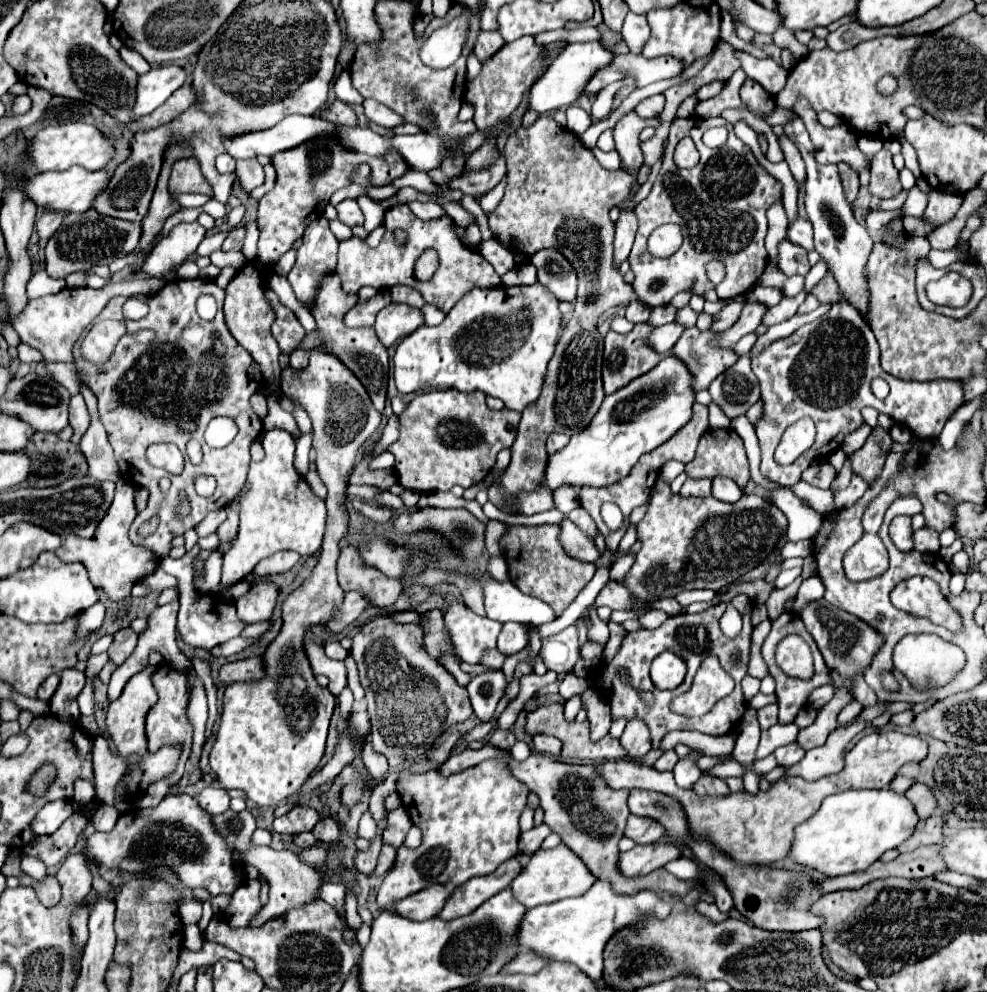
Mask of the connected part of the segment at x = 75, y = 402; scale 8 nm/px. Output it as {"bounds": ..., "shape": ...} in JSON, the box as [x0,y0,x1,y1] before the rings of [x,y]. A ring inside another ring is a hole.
{"bounds":[70,398,90,444],"shape":[[[72,398],[70,400],[70,426],[74,428],[74,436],[72,436],[72,442],[78,444],[82,434],[86,432],[90,424],[90,418],[88,418],[88,410],[86,410],[86,404],[84,404],[84,398]]]}

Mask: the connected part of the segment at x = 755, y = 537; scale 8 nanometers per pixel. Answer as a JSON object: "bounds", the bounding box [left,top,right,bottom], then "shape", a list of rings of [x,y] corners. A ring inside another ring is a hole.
{"bounds":[622,482,786,614],"shape":[[[658,482],[650,508],[642,522],[638,522],[642,548],[622,582],[634,596],[632,612],[642,614],[648,604],[676,596],[682,590],[708,588],[718,592],[730,586],[766,560],[786,530],[786,514],[760,496],[744,494],[742,500],[734,504],[714,498],[684,498],[672,494],[668,484]]]}

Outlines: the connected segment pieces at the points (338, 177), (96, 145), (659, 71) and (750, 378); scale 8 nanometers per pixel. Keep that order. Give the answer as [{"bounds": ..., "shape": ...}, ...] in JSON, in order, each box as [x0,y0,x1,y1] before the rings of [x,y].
[{"bounds":[258,136,410,264],"shape":[[[320,136],[320,140],[308,140],[308,144],[300,144],[288,152],[278,152],[272,158],[272,164],[276,168],[276,184],[268,194],[264,194],[264,198],[260,198],[258,206],[258,258],[264,264],[276,264],[278,258],[288,252],[298,238],[302,238],[308,222],[324,214],[330,196],[336,190],[352,184],[352,172],[362,162],[372,170],[372,186],[392,184],[392,180],[404,176],[410,170],[408,164],[396,156],[396,152],[388,152],[388,156],[364,156],[340,146],[340,140],[336,140],[336,136]]]},{"bounds":[30,122,114,172],"shape":[[[70,122],[70,124],[42,128],[30,146],[30,154],[40,172],[66,170],[74,164],[84,166],[86,170],[92,170],[92,172],[102,170],[112,160],[112,152],[114,152],[112,142],[98,128],[94,128],[90,124],[82,124],[82,122]]]},{"bounds":[586,53,684,94],"shape":[[[632,53],[625,54],[625,58],[620,56],[615,57],[608,68],[600,70],[588,82],[586,94],[596,94],[604,86],[608,86],[616,80],[624,80],[624,78],[636,78],[636,86],[642,88],[642,86],[648,86],[656,80],[674,78],[684,68],[684,64],[680,64],[680,60],[676,60],[674,56],[660,56],[660,58],[652,59]]]},{"bounds":[708,356,760,420],"shape":[[[742,356],[734,366],[722,372],[710,384],[708,392],[712,402],[716,402],[730,420],[746,414],[746,410],[760,398],[760,386],[750,368],[750,358]]]}]

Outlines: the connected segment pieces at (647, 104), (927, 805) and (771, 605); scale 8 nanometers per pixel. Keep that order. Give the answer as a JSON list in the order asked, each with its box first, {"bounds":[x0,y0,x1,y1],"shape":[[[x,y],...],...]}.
[{"bounds":[636,94,666,118],"shape":[[[662,94],[650,96],[650,98],[642,100],[642,102],[636,106],[636,112],[638,112],[642,118],[658,118],[660,112],[664,110],[664,102],[666,102],[666,98],[664,98]]]},{"bounds":[906,784,938,818],"shape":[[[914,784],[906,792],[906,796],[914,804],[914,808],[916,808],[916,812],[918,812],[920,818],[928,818],[928,816],[932,816],[938,810],[936,796],[934,796],[934,792],[926,784]]]},{"bounds":[766,576,802,620],"shape":[[[798,576],[788,588],[784,588],[784,590],[772,590],[772,594],[770,594],[770,598],[768,598],[768,602],[766,602],[766,608],[768,608],[768,616],[774,620],[776,616],[780,616],[782,614],[782,606],[784,606],[784,602],[788,600],[788,598],[792,598],[792,596],[796,596],[796,592],[798,592],[798,586],[800,586],[800,582],[802,582],[802,578]]]}]

